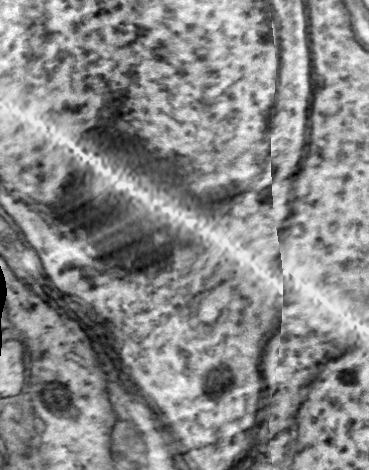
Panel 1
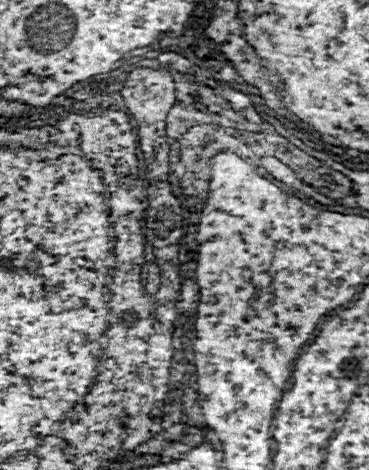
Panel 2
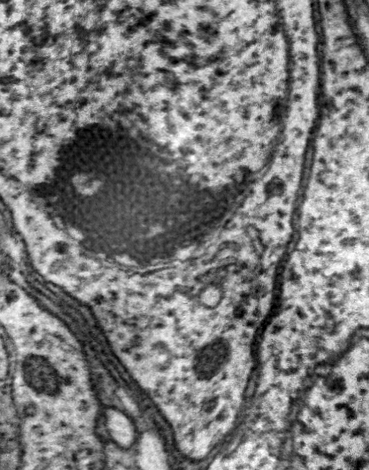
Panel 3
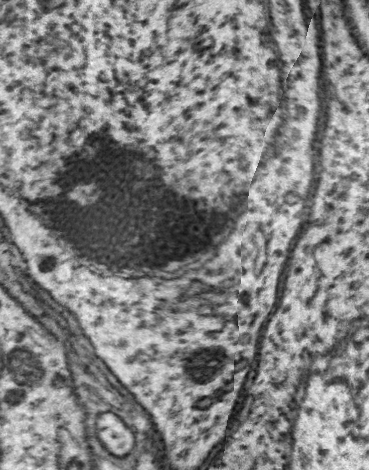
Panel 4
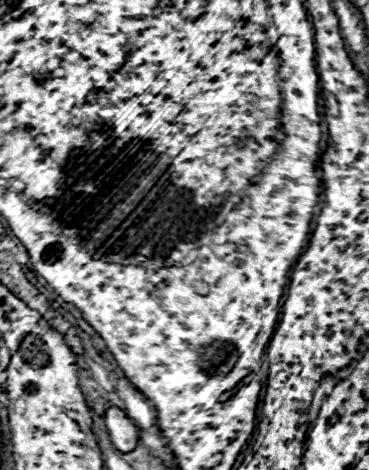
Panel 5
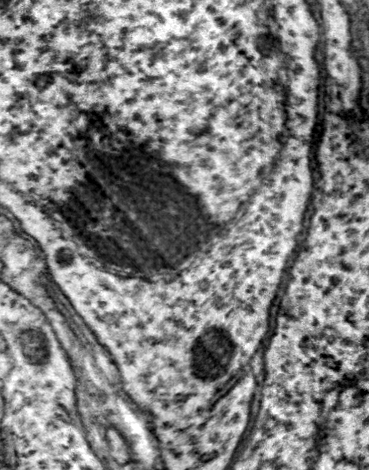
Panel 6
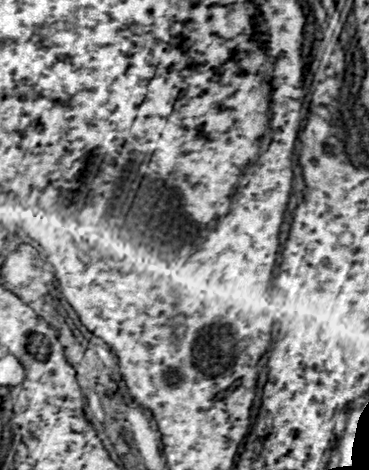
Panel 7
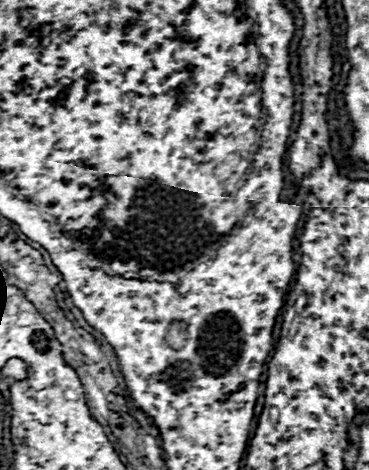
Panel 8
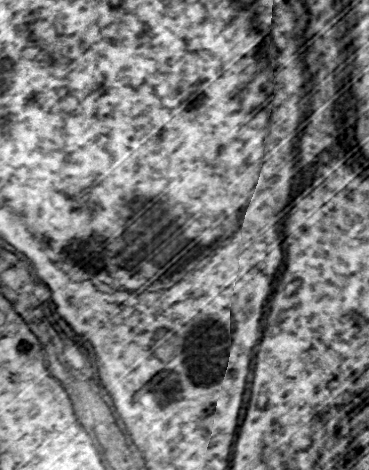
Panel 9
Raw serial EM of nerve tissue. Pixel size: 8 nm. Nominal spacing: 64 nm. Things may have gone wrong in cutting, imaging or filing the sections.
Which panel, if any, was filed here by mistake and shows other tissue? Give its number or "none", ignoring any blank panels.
2

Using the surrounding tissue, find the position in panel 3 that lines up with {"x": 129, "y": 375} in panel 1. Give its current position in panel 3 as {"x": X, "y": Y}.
{"x": 120, "y": 359}

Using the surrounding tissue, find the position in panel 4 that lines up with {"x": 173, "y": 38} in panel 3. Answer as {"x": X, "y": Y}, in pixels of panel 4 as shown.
{"x": 168, "y": 60}

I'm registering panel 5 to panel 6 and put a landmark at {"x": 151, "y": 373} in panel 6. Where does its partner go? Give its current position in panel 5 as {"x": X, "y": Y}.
{"x": 146, "y": 361}

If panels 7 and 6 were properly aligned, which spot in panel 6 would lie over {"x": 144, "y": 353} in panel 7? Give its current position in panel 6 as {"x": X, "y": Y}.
{"x": 144, "y": 362}

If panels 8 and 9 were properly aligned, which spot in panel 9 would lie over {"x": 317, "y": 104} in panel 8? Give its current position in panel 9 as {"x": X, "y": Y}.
{"x": 330, "y": 93}

